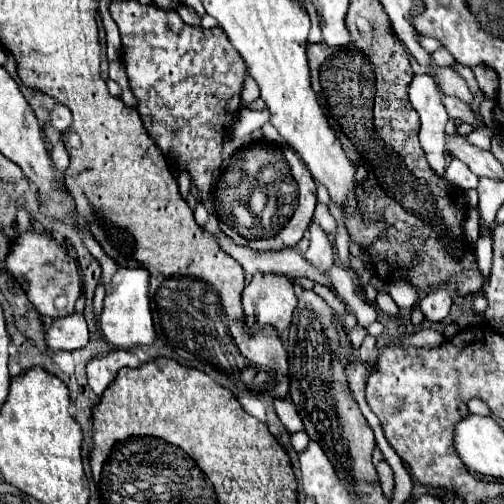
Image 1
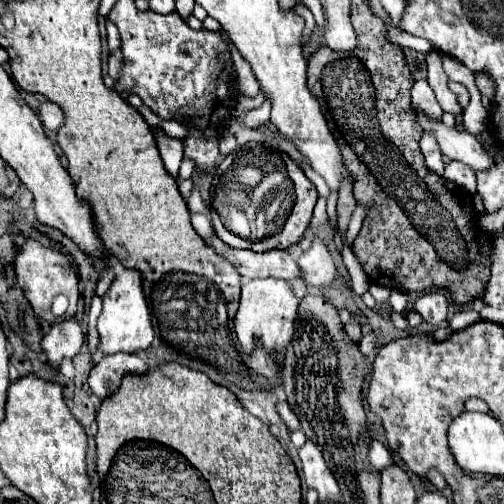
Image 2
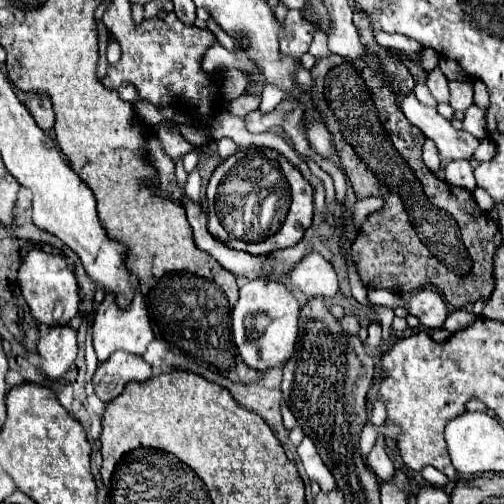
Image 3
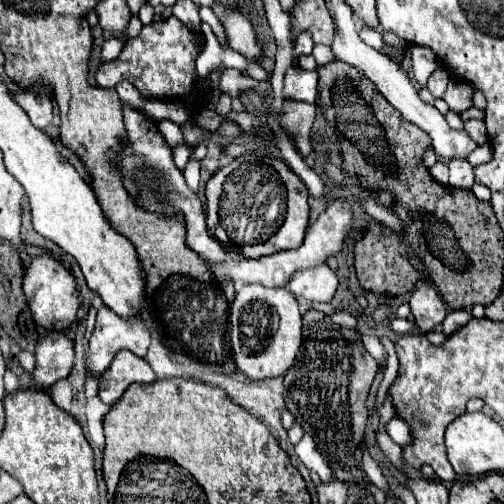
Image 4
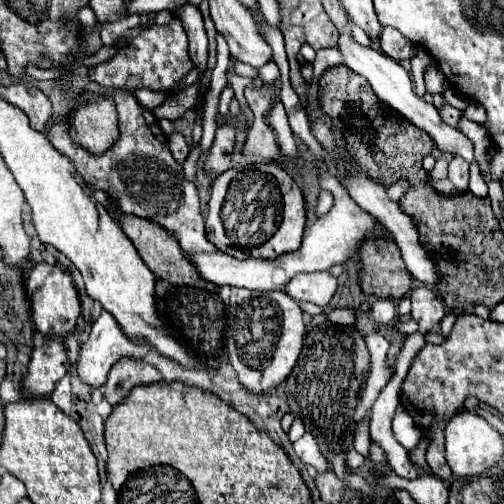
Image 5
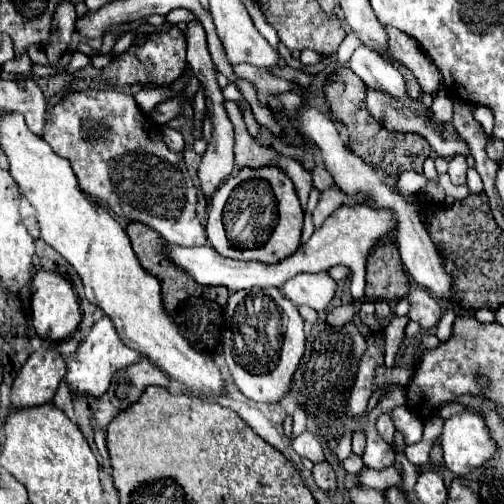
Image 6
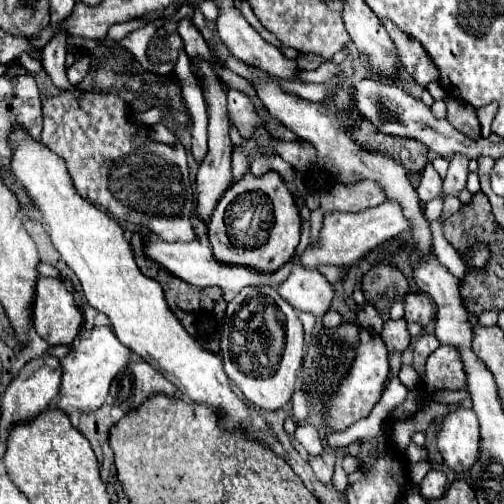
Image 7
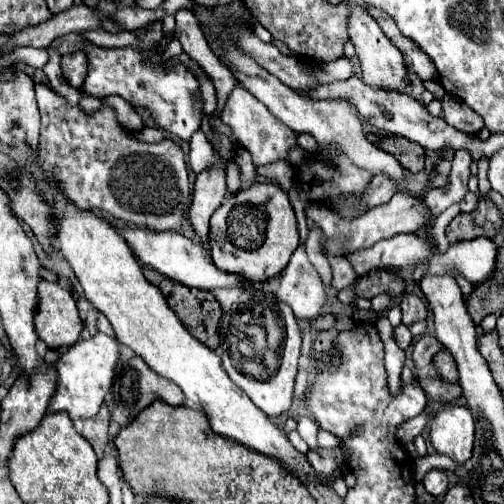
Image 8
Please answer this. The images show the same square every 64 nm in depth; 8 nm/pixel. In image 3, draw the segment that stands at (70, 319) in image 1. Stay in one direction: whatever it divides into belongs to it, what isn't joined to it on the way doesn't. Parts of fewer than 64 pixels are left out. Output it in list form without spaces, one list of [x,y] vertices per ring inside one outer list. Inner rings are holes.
[[[70,326],[50,328],[50,332],[38,340],[40,372],[48,380],[60,380],[64,372],[76,360],[76,330]]]

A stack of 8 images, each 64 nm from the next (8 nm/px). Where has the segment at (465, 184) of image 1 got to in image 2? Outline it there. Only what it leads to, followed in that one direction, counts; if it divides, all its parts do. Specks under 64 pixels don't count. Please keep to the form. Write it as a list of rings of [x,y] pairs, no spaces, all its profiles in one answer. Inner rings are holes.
[[[448,162],[444,168],[444,178],[466,188],[470,194],[476,192],[476,174],[468,164],[462,162]]]

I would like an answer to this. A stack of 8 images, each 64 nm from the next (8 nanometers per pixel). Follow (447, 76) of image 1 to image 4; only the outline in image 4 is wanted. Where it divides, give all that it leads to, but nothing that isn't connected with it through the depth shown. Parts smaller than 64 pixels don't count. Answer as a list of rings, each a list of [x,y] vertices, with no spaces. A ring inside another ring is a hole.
[[[450,82],[448,90],[444,92],[444,100],[454,112],[464,112],[469,109],[472,103],[474,89],[471,84],[466,82]]]

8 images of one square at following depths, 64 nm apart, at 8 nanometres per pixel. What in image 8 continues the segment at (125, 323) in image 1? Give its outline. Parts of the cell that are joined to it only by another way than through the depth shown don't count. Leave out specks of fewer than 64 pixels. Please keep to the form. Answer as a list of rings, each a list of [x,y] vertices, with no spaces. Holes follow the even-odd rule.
[[[102,332],[88,340],[78,340],[74,346],[68,346],[62,350],[58,362],[54,364],[58,380],[56,380],[56,392],[50,398],[48,412],[60,412],[66,410],[72,420],[86,420],[98,414],[106,394],[110,392],[114,368],[120,360],[120,344],[116,338],[110,338]]]

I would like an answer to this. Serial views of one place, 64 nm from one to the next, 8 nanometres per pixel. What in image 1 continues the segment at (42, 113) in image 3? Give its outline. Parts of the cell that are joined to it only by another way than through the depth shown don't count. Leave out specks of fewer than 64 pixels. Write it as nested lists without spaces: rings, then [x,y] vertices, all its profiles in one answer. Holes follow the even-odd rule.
[[[54,104],[54,108],[50,110],[50,126],[58,132],[66,132],[72,124],[72,114],[68,112],[68,108],[64,104]]]

